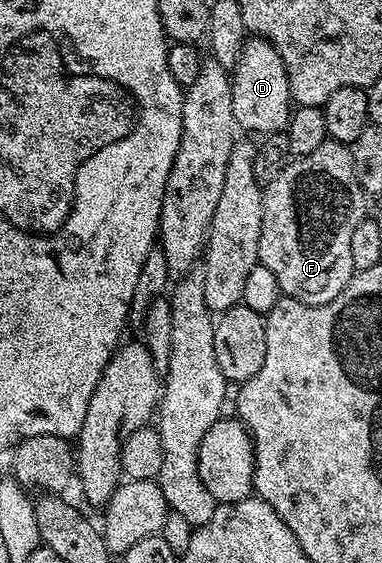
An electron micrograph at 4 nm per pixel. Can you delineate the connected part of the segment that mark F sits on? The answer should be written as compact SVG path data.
M332 139L323 142L314 152L301 155L287 166L269 186L263 187L262 232L258 236L259 265L270 268L278 280L278 288L285 298L293 298L302 304L326 304L346 288L352 279L350 240L354 228L366 217L366 195L354 176L351 149Z

